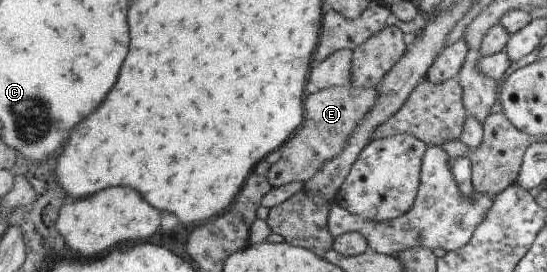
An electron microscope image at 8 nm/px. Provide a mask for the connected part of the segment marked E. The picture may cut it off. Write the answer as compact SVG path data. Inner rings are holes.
M328 87L306 97L308 122L304 130L298 130L286 146L280 148L281 157L271 165L266 176L273 188L311 179L316 170L331 158L337 157L348 145L349 138L356 133L357 126L374 110L379 92L374 88ZM310 130L310 132L308 132Z

